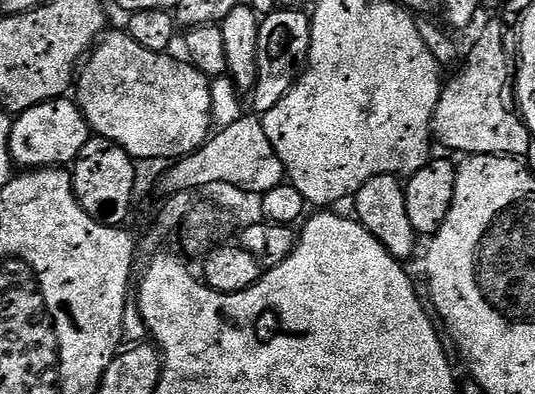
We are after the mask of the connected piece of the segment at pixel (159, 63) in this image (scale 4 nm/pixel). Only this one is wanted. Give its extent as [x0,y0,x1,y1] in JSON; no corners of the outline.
[77,34,213,161]

